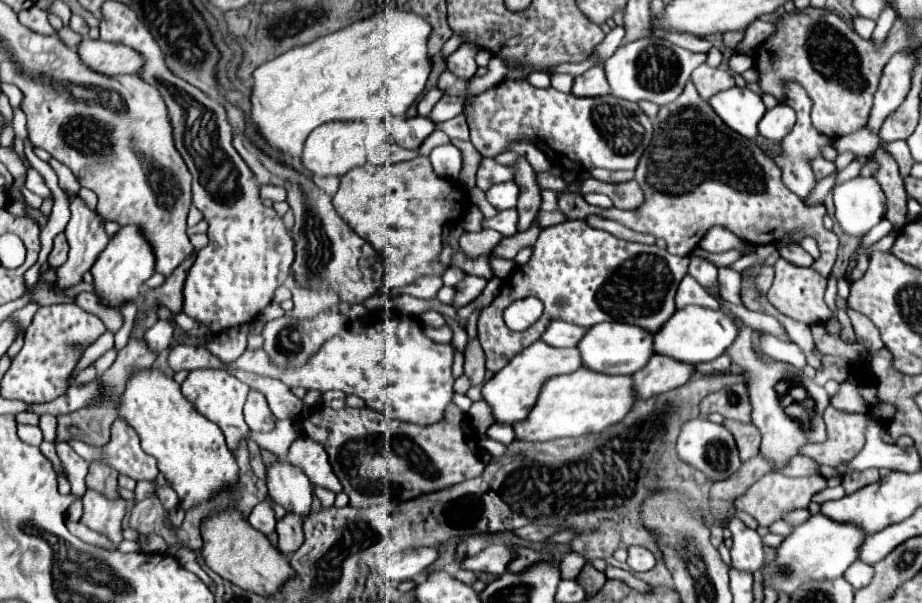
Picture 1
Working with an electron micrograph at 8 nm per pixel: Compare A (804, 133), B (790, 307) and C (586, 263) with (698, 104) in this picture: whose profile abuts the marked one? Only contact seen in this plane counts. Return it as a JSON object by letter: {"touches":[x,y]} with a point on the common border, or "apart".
{"A":{"touches":[783,181]},"B":{"touches":[818,272]},"C":{"touches":[676,254]}}

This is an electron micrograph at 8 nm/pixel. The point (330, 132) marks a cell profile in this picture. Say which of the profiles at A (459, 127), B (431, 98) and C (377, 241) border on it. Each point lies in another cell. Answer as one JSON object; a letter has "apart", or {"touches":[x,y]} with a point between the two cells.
{"A":"apart","B":"apart","C":{"touches":[354,167]}}

